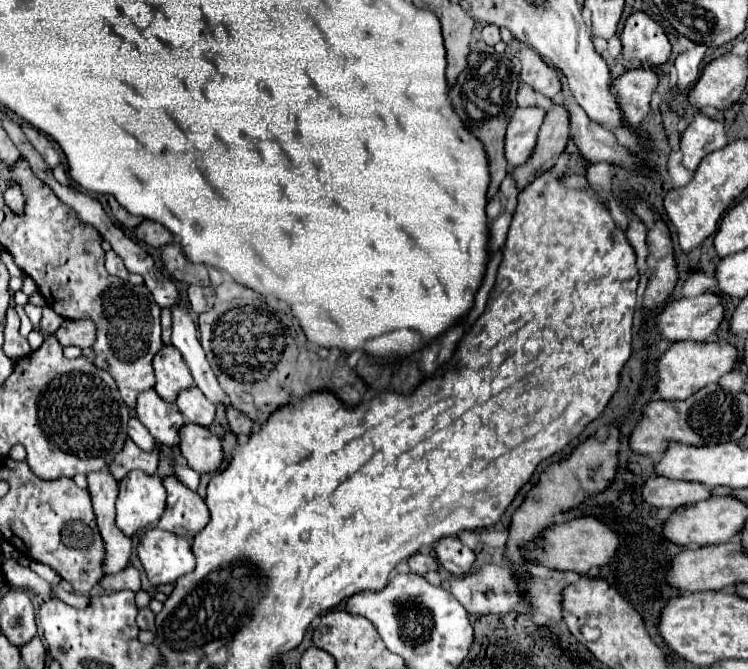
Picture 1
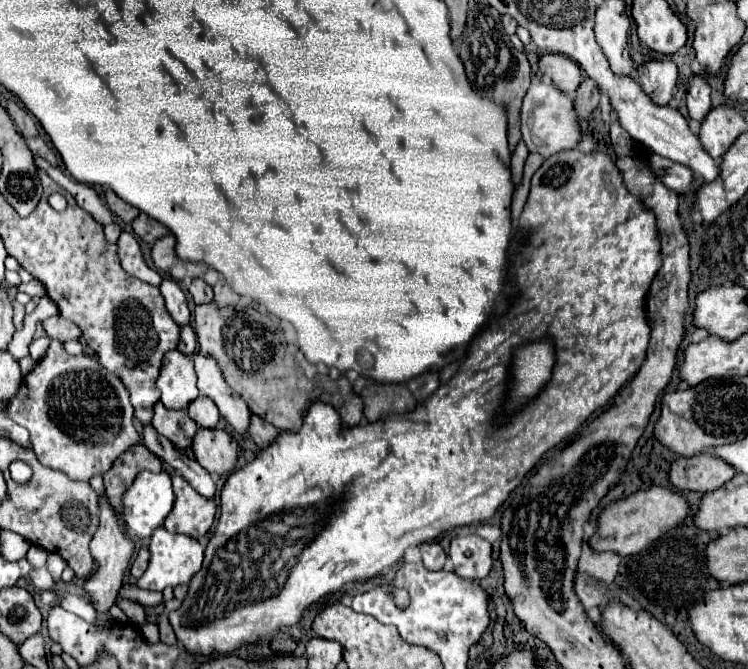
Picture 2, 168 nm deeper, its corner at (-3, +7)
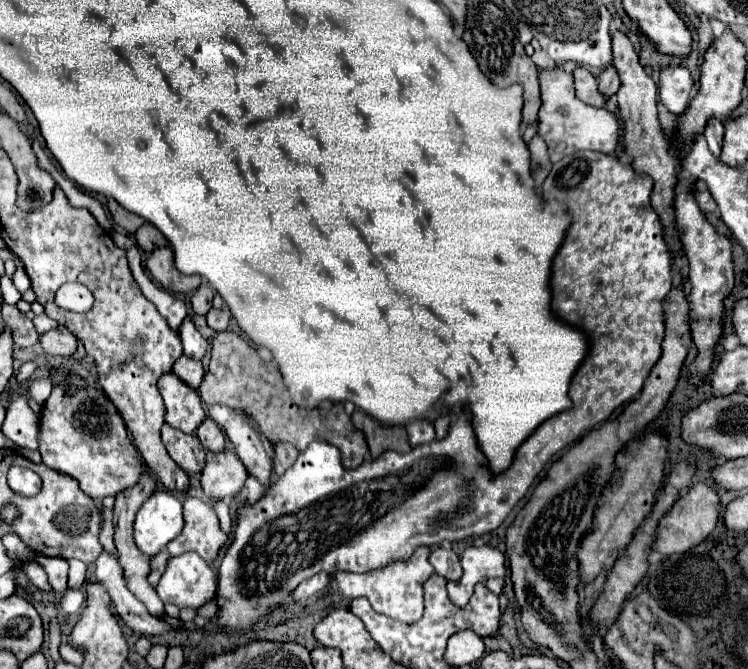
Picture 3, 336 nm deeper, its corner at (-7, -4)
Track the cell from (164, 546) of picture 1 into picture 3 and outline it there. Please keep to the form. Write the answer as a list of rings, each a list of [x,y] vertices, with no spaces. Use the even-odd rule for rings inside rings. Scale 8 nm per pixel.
[[[184,552],[168,560],[156,592],[164,604],[196,610],[214,598],[216,574],[196,552]]]

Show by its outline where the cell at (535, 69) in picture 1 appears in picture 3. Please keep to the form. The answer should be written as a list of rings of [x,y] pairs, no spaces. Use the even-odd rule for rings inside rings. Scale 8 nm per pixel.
[[[578,66],[578,68],[572,70],[572,76],[574,76],[574,86],[576,86],[576,98],[578,100],[582,100],[584,104],[592,104],[596,108],[604,106],[604,98],[598,94],[596,78],[588,68]]]

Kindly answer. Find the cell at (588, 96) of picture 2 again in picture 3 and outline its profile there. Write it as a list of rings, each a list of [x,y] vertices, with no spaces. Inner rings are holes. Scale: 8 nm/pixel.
[[[610,66],[606,68],[602,74],[600,74],[600,82],[598,82],[598,92],[608,98],[612,94],[616,94],[620,88],[620,80],[618,80],[618,74],[616,74],[616,68]]]

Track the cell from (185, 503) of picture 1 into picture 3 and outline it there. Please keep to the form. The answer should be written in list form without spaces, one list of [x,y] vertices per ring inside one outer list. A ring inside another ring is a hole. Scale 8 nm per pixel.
[[[184,496],[182,506],[184,528],[180,536],[168,544],[168,552],[172,556],[184,552],[198,552],[208,564],[212,564],[228,536],[222,532],[210,502],[204,502],[194,496]]]

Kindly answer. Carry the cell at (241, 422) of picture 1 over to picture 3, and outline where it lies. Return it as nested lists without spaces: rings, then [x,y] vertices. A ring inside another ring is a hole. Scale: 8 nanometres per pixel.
[[[290,442],[274,444],[274,472],[280,476],[288,466],[292,466],[298,458],[298,450]]]

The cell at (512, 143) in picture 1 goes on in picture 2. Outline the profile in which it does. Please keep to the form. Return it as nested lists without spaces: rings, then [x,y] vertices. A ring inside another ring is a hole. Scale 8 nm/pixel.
[[[540,81],[536,85],[530,85],[522,105],[522,139],[526,141],[528,151],[536,151],[544,159],[548,159],[562,149],[574,149],[582,137],[584,127],[578,119],[574,101],[564,95],[552,81]]]

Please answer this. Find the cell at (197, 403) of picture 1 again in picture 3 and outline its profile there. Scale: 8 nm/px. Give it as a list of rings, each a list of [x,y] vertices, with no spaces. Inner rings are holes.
[[[208,416],[198,426],[196,434],[198,434],[200,442],[204,444],[204,448],[210,448],[212,452],[220,452],[226,446],[226,440],[224,440],[224,434],[222,434],[220,426],[216,422],[212,422]]]

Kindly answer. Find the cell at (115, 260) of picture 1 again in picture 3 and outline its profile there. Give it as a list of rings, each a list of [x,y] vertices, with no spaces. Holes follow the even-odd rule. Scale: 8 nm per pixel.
[[[112,232],[112,240],[128,254],[128,262],[130,262],[130,270],[132,270],[132,276],[136,280],[136,284],[140,286],[142,294],[158,308],[158,312],[168,320],[168,324],[178,330],[184,316],[188,314],[186,312],[186,306],[184,302],[178,298],[178,296],[172,296],[168,290],[164,288],[158,288],[150,276],[144,272],[142,268],[142,256],[134,244],[134,240],[126,234],[120,234],[120,232]]]

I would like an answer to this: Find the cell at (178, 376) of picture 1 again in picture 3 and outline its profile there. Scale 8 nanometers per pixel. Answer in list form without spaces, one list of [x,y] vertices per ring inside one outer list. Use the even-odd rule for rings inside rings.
[[[166,372],[158,380],[158,390],[164,398],[166,422],[186,434],[194,434],[198,424],[206,418],[200,394],[176,378],[174,372]]]

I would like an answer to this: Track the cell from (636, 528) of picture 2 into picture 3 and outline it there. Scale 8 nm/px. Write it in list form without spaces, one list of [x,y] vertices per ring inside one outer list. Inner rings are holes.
[[[702,482],[692,484],[692,488],[688,488],[680,496],[680,500],[676,500],[676,504],[664,514],[664,520],[660,520],[656,530],[656,544],[652,544],[652,550],[670,556],[670,554],[688,552],[690,548],[700,544],[714,530],[718,522],[718,510],[716,510],[718,500],[720,500],[718,494],[710,486]]]

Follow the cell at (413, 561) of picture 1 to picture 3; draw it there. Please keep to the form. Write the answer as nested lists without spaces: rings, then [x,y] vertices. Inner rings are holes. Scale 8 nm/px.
[[[432,548],[430,564],[434,566],[434,572],[444,576],[446,580],[460,580],[460,576],[462,576],[460,560],[458,560],[458,556],[452,550]]]

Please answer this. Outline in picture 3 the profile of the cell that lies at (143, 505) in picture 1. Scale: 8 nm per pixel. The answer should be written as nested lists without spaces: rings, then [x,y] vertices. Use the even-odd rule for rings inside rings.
[[[162,488],[140,506],[134,520],[134,542],[144,554],[154,556],[182,532],[182,526],[182,502]]]

